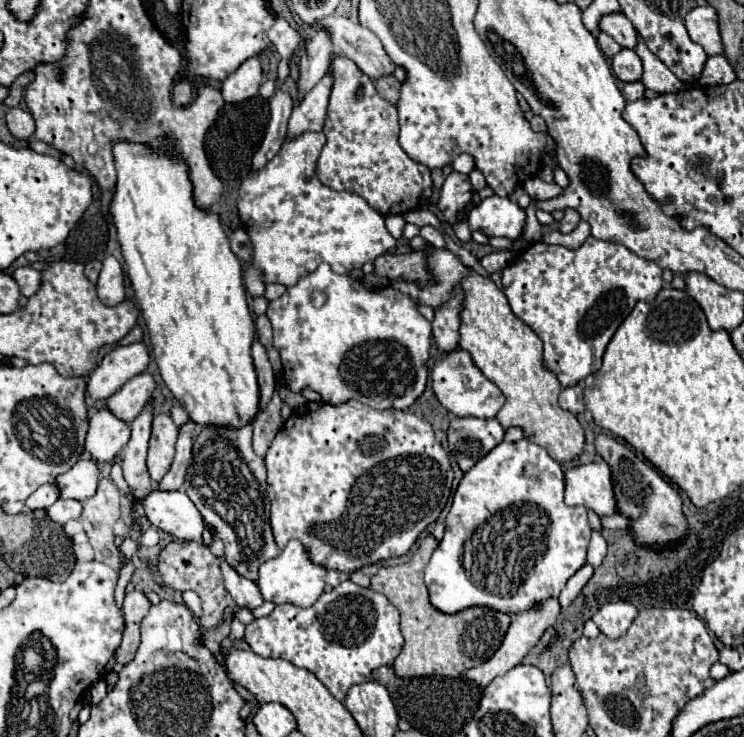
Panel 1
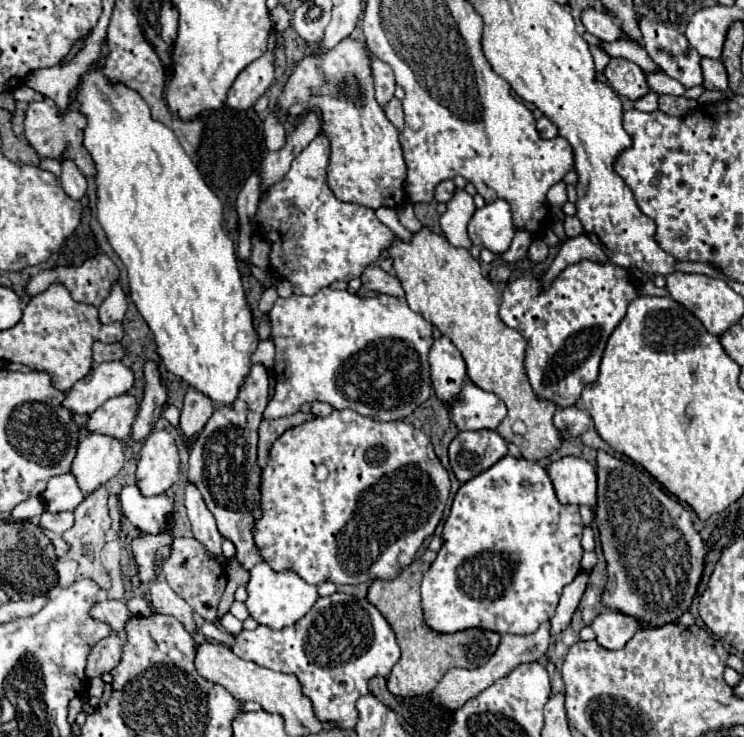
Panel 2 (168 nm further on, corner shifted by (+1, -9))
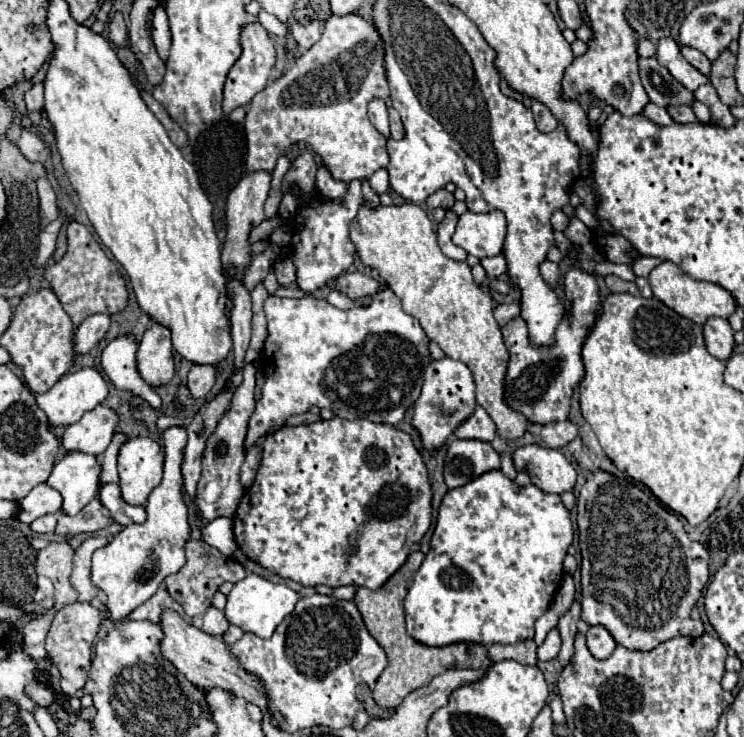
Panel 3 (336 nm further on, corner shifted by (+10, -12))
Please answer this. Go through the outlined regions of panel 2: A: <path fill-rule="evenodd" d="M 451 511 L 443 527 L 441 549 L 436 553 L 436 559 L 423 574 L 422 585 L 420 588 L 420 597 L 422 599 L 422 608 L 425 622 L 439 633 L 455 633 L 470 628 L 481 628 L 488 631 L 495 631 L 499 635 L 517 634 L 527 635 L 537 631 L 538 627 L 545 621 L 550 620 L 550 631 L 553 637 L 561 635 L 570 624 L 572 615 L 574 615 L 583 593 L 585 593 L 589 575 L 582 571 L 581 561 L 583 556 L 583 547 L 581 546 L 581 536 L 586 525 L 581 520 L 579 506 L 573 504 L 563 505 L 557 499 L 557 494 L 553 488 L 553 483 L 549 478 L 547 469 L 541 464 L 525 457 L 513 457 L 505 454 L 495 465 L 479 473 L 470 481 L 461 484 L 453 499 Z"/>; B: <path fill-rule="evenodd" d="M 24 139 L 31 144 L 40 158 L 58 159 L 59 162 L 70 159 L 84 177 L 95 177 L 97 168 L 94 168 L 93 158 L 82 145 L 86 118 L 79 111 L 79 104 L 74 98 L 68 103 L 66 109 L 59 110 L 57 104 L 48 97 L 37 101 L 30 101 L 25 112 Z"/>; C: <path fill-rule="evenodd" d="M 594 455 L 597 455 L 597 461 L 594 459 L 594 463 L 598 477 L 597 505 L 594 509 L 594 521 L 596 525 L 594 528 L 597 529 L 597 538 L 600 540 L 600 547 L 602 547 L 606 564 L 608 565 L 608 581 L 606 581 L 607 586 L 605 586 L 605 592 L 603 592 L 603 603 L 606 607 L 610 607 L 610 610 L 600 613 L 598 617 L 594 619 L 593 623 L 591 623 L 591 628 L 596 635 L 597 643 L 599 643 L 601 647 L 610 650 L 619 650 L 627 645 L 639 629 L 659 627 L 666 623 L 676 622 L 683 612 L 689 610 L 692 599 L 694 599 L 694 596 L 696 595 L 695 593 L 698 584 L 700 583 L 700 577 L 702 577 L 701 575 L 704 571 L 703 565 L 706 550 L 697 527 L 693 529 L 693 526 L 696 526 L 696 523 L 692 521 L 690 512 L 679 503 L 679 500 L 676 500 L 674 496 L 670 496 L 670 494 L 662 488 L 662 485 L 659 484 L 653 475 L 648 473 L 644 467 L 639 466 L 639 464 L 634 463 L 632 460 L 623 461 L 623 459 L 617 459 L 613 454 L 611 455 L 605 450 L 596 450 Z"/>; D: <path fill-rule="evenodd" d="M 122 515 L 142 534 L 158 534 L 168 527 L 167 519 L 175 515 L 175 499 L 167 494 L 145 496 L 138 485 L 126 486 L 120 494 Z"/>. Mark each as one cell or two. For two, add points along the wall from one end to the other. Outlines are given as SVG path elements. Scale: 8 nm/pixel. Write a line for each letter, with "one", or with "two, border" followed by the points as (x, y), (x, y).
A: two, border (581, 569), (562, 589), (550, 620)
B: one
C: two, border (610, 610), (617, 609), (626, 614), (636, 616), (641, 621), (642, 627)
D: one

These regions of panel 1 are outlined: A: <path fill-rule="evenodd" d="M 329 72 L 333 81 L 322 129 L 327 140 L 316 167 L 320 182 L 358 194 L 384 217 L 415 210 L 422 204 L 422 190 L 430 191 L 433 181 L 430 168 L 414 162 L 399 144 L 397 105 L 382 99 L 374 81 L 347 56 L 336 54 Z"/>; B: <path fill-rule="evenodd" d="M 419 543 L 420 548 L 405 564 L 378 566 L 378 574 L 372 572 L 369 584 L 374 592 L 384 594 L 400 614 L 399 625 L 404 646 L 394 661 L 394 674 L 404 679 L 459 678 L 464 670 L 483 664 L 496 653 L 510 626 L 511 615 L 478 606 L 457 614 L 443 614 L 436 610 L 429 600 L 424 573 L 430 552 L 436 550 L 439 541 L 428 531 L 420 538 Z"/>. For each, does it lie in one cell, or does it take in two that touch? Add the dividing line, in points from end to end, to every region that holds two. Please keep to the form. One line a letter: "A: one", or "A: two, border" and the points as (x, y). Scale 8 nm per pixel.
A: one
B: one

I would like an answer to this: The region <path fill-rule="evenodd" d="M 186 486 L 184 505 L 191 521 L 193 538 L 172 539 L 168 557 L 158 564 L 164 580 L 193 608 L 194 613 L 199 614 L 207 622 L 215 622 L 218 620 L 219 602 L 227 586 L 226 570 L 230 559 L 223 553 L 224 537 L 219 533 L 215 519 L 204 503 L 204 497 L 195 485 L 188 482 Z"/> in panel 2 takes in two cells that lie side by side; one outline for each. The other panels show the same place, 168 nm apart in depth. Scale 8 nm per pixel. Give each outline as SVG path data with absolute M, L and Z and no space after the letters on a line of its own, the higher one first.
M189 482L186 486L184 505L187 508L186 513L189 516L189 521L191 521L193 538L200 541L209 558L220 562L220 565L228 570L230 559L225 557L222 550L224 537L219 533L215 519L207 509L200 491Z
M195 538L172 539L172 548L168 557L158 564L164 580L193 608L194 613L199 614L207 622L218 620L219 602L227 586L226 569L220 565L220 562L214 561L205 554L204 546L200 541L196 541Z

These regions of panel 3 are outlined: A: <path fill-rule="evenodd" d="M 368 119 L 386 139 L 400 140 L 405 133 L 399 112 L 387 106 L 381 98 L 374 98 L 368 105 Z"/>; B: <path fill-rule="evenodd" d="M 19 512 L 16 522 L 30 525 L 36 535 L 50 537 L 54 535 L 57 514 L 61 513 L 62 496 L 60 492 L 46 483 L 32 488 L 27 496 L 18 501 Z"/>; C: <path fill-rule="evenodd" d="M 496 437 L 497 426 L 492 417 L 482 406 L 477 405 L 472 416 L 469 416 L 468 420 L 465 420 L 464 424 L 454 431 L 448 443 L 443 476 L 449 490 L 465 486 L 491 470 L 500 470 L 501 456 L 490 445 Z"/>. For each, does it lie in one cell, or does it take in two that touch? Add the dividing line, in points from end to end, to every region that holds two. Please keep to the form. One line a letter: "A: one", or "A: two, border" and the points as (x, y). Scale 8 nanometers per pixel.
A: two, border (389, 109), (388, 126), (391, 138)
B: two, border (56, 515), (54, 513), (44, 513), (36, 517), (29, 524)
C: two, border (452, 438), (480, 439), (489, 443)

